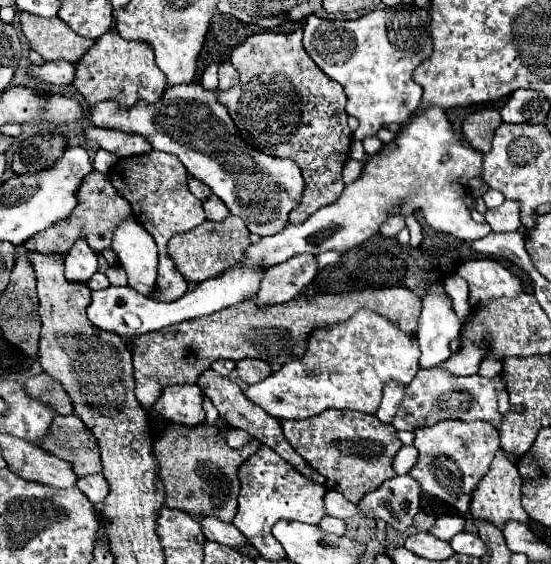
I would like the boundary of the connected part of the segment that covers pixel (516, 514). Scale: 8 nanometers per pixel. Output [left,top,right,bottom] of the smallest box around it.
[472,450,530,528]

